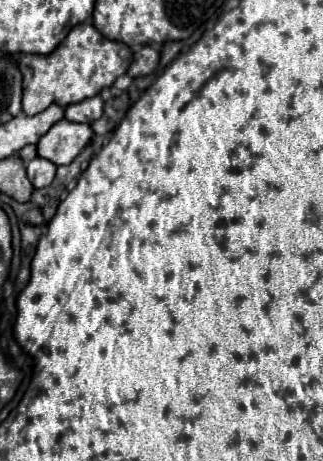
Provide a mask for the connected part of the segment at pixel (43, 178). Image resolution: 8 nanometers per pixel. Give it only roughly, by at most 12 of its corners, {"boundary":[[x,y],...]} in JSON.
{"boundary":[[39,156],[27,164],[35,188],[49,186],[57,166]]}

